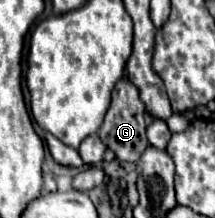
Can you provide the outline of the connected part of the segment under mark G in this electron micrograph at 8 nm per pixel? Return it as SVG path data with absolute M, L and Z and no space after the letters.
M124 77L116 83L112 93L112 105L104 117L104 123L98 131L98 137L104 141L106 147L110 147L118 159L122 161L138 161L144 149L148 147L146 141L146 121L144 121L144 105L138 97L138 89Z

